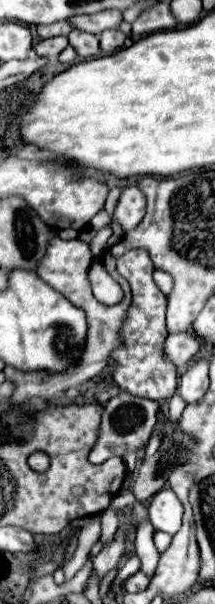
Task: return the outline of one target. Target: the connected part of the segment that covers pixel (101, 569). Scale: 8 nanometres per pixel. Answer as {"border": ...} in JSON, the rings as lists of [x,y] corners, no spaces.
{"border":[[[118,529],[114,541],[94,557],[94,575],[98,577],[98,581],[102,581],[108,571],[118,567],[122,553],[124,553],[124,547],[126,547],[124,545],[124,529]]]}

